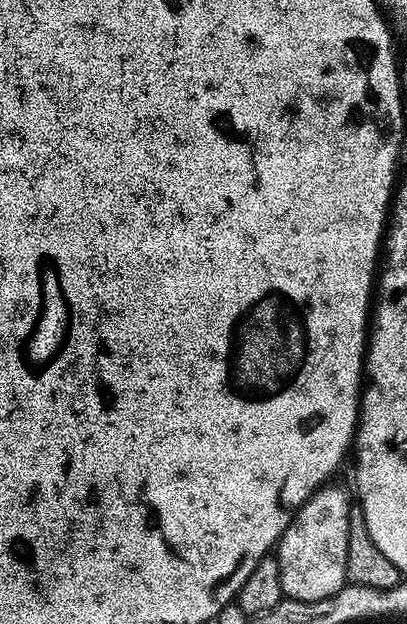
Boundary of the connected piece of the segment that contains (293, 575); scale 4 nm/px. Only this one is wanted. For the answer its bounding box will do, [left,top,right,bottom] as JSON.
[274,486,354,602]

